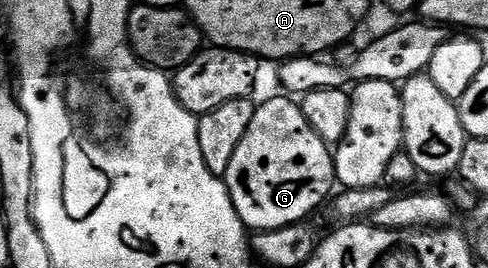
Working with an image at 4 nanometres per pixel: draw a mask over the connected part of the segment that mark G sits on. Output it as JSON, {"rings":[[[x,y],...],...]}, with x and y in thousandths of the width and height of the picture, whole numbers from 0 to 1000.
{"rings":[[[605,366],[549,369],[527,396],[520,451],[488,541],[457,672],[500,843],[518,866],[568,862],[621,832],[637,787],[682,724],[689,612],[674,537],[627,451],[623,403]]]}

